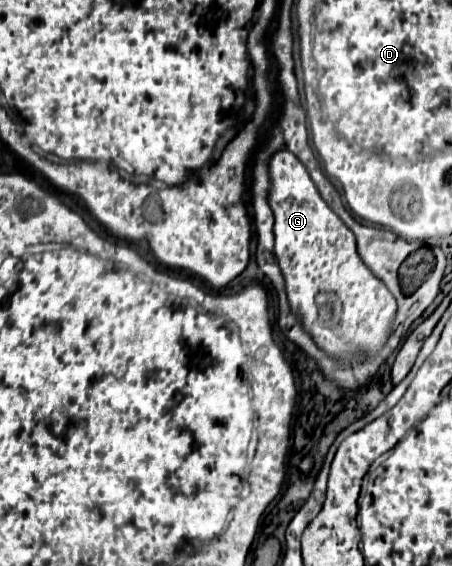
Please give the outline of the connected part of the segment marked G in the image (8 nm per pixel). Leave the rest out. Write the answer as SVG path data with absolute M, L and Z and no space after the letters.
M281 150L271 158L269 164L271 174L271 194L269 204L275 214L275 256L279 260L281 272L287 282L287 296L291 310L301 316L305 330L313 336L317 346L335 356L337 360L351 360L355 354L375 354L381 350L385 340L389 338L391 322L397 312L397 302L387 286L365 266L361 256L357 254L357 240L351 230L333 214L327 202L321 198L317 186L309 178L309 172L301 164L301 160Z

